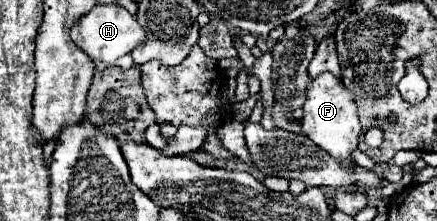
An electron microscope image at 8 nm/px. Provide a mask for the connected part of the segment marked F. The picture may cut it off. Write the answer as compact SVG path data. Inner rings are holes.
M329 72L315 78L307 86L307 98L303 104L303 112L305 112L303 114L305 136L317 146L321 146L321 150L325 150L331 158L337 158L337 162L341 162L345 170L349 170L349 166L355 166L353 150L357 150L357 138L361 132L361 124L359 124L357 108L353 104L353 94L345 90L343 82Z

